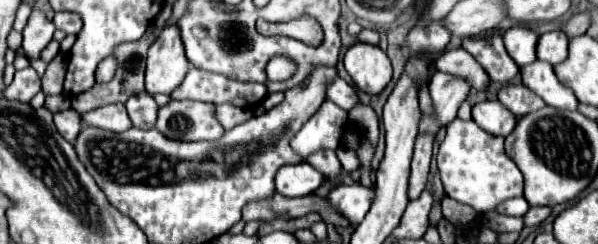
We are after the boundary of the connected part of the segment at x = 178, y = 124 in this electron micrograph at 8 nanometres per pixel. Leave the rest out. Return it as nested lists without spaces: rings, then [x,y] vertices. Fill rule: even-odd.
[[[170,100],[158,110],[156,130],[170,140],[198,142],[218,140],[224,134],[220,122],[212,116],[212,104],[192,100]]]

